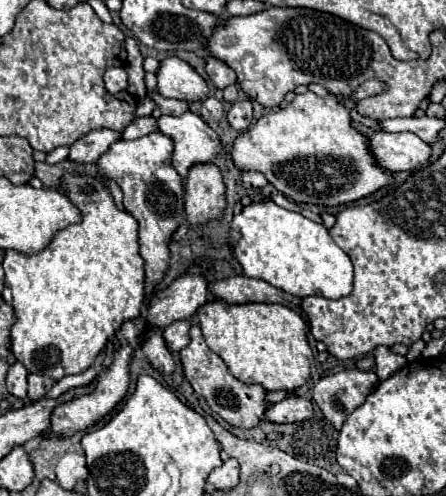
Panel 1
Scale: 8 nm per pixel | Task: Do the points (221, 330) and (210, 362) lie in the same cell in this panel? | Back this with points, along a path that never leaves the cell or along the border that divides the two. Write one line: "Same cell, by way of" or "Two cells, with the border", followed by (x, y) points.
Two cells, with the border (195, 320), (202, 330), (202, 335), (208, 347), (218, 357), (222, 358), (222, 361), (228, 366), (230, 373), (238, 381), (244, 383)

